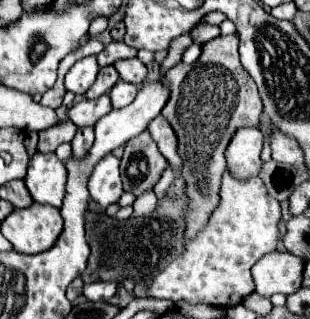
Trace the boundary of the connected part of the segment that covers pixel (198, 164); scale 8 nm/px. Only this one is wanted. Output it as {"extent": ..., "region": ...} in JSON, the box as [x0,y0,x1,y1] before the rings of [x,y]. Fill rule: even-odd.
{"extent":[162,35,262,245],"region":[[[236,35],[216,37],[204,43],[196,63],[174,65],[164,75],[162,83],[170,93],[168,103],[162,109],[162,117],[172,125],[178,137],[178,155],[182,157],[182,177],[186,181],[186,245],[208,225],[210,215],[218,207],[220,183],[226,171],[224,151],[240,127],[256,127],[260,123],[262,99],[256,83],[240,63]]]}

